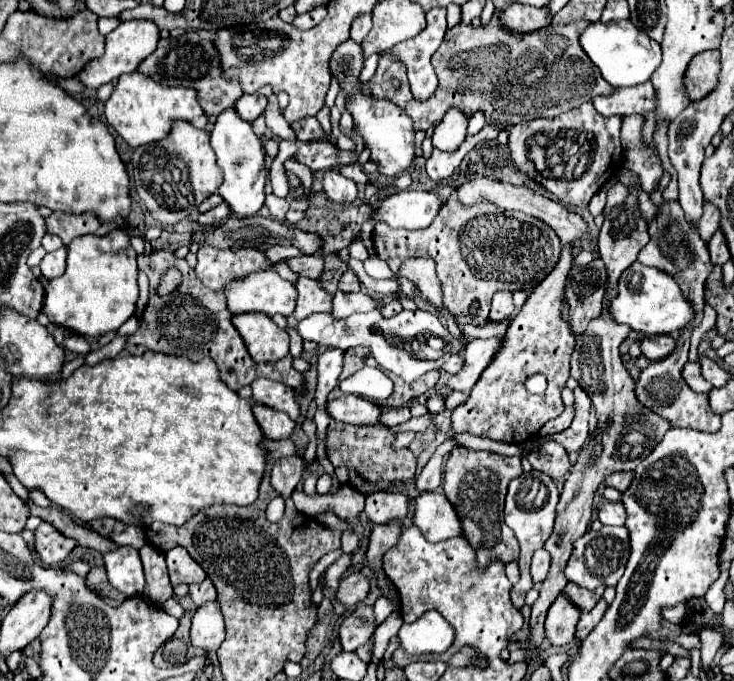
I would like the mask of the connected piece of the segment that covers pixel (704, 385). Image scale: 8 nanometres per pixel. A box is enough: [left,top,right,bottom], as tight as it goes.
[681,361,713,393]

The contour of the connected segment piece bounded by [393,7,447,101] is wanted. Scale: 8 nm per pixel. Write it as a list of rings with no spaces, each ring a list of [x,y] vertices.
[[[435,7],[427,13],[427,27],[409,41],[393,47],[393,55],[407,65],[407,75],[411,83],[413,97],[425,101],[437,89],[437,77],[431,65],[431,55],[439,49],[443,35],[447,31],[445,9]]]

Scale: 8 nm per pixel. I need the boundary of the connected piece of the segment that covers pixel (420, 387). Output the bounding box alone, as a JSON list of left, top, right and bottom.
[385,371,439,407]

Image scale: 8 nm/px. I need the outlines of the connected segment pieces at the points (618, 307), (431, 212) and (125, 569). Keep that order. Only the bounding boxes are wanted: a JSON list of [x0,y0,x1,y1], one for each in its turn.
[[611,261,695,337],[357,191,441,255],[103,545,145,597]]

